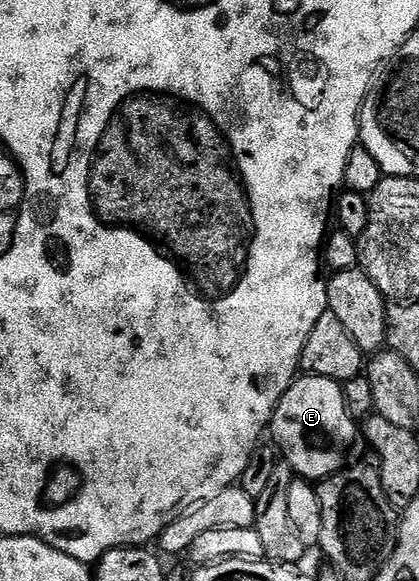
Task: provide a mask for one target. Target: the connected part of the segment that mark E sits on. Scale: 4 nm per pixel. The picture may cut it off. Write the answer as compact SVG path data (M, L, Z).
M309 375L299 376L290 384L274 408L274 420L268 429L271 434L274 432L273 444L285 464L299 478L311 483L321 483L346 468L354 444L360 441L360 425L348 411L342 385L332 379Z

